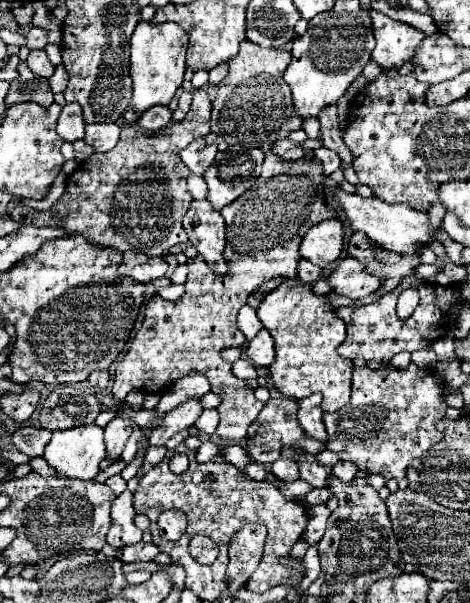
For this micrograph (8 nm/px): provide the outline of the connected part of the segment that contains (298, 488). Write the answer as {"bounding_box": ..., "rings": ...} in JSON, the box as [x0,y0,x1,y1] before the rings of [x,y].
{"bounding_box":[265,473,313,500],"rings":[[[268,473],[265,479],[266,482],[275,483],[276,487],[286,497],[286,499],[297,500],[305,497],[313,487],[302,479],[298,479],[291,483],[286,483],[278,479],[273,473]]]}

